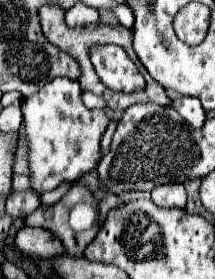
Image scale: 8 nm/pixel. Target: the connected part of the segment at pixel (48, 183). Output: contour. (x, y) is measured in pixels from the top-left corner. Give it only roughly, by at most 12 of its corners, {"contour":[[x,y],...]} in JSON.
{"contour":[[54,78],[22,100],[32,190],[100,162],[104,110]]}

